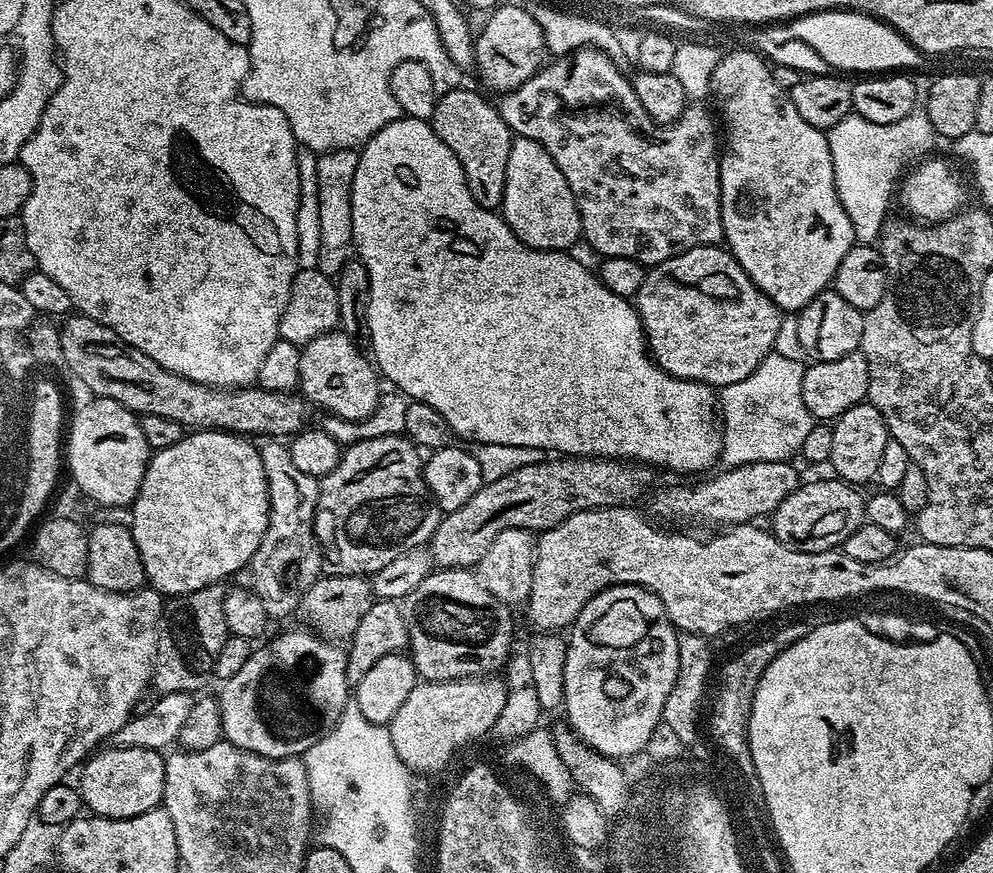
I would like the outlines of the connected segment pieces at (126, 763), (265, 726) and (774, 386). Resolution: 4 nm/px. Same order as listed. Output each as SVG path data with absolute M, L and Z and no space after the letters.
M108 746L97 751L88 757L79 773L84 808L93 816L115 820L146 814L164 799L164 762L165 757L154 749Z
M304 626L294 629L293 632L284 632L281 636L274 637L269 644L264 644L261 648L260 645L253 647L249 660L242 665L242 670L238 670L238 674L234 674L234 678L223 681L221 688L224 689L218 692L220 709L222 710L223 739L230 741L231 744L238 746L242 750L265 756L271 760L290 760L303 757L304 752L310 750L310 746L314 746L314 742L321 740L335 726L342 714L342 710L348 707L350 703L350 685L346 678L347 661L347 651L339 643L326 640L323 636L316 635L315 632Z
M776 350L764 359L754 374L750 374L750 378L742 378L742 382L719 389L718 408L722 413L720 460L726 462L728 468L756 462L791 461L792 455L795 457L799 453L814 423L810 410L806 410L806 402L802 402L804 370L803 363Z

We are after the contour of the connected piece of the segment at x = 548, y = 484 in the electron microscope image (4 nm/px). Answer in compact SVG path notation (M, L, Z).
M552 458L549 464L524 464L497 480L489 479L466 502L466 506L458 506L458 510L441 515L440 524L434 530L430 541L432 563L437 569L467 568L479 565L480 560L490 550L490 542L502 534L502 530L511 528L528 528L534 534L539 534L546 528L558 526L570 514L585 512L595 508L614 508L628 506L644 491L647 493L653 487L651 467L627 460L606 460L603 458Z

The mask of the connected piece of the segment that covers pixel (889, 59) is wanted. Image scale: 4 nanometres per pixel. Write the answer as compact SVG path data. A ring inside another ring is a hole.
M843 9L812 13L800 16L795 20L765 26L742 26L731 29L728 40L732 46L749 51L756 51L766 56L768 51L790 40L800 40L810 44L831 69L847 72L852 70L856 74L880 74L883 72L913 71L920 67L925 57L919 49L895 28L889 27L881 20L859 12L845 12Z

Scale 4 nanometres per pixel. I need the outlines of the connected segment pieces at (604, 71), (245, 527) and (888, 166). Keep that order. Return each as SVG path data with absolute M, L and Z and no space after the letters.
M580 48L576 52L570 52L567 56L561 56L559 58L553 59L551 62L545 63L544 67L540 71L535 72L532 77L526 82L522 82L522 86L518 86L513 90L513 92L503 93L499 97L498 107L500 109L500 117L506 122L508 129L516 136L521 136L522 138L530 138L534 142L538 142L542 145L546 151L550 154L550 158L554 158L554 162L558 166L558 170L562 170L562 178L566 178L566 182L570 186L570 190L574 194L574 202L578 206L578 214L580 215L580 230L582 233L583 243L588 243L594 251L597 252L597 257L603 258L609 256L610 258L634 258L634 262L643 264L645 266L651 266L654 264L661 264L666 262L666 258L674 258L678 254L682 254L686 250L691 248L701 248L707 244L713 246L719 245L721 241L724 240L724 227L722 226L722 210L720 209L720 158L721 153L718 151L718 124L714 119L712 121L712 116L704 108L698 108L702 106L689 106L685 108L684 113L678 117L673 124L655 124L650 118L650 114L646 114L646 110L642 110L642 102L638 102L638 94L632 88L632 81L626 75L623 76L621 65L615 64L604 51L600 48Z
M192 430L174 442L174 446L153 451L148 461L148 469L142 478L142 486L138 490L135 500L130 505L130 527L134 534L134 542L138 542L138 554L142 554L142 566L147 583L157 592L168 598L186 596L194 590L202 590L211 584L227 581L227 576L232 576L240 567L247 565L253 554L258 550L258 542L262 542L262 534L266 534L268 525L268 487L266 474L262 470L260 449L251 439L245 438L234 432L219 430Z
M914 110L906 118L886 124L870 122L866 118L850 114L846 118L842 118L842 122L827 129L826 135L830 146L830 158L834 162L834 186L838 190L842 210L846 210L846 214L854 226L857 241L862 244L875 245L879 241L881 230L884 229L885 220L889 219L888 207L894 204L894 189L901 177L905 158L916 154L918 154L917 156L923 155L922 152L930 146L932 131L927 113L922 110Z

